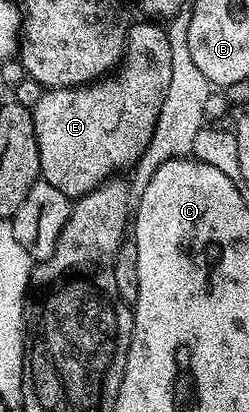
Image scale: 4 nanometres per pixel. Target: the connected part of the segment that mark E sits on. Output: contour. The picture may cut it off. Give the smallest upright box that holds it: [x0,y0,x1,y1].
[31,19,170,199]

